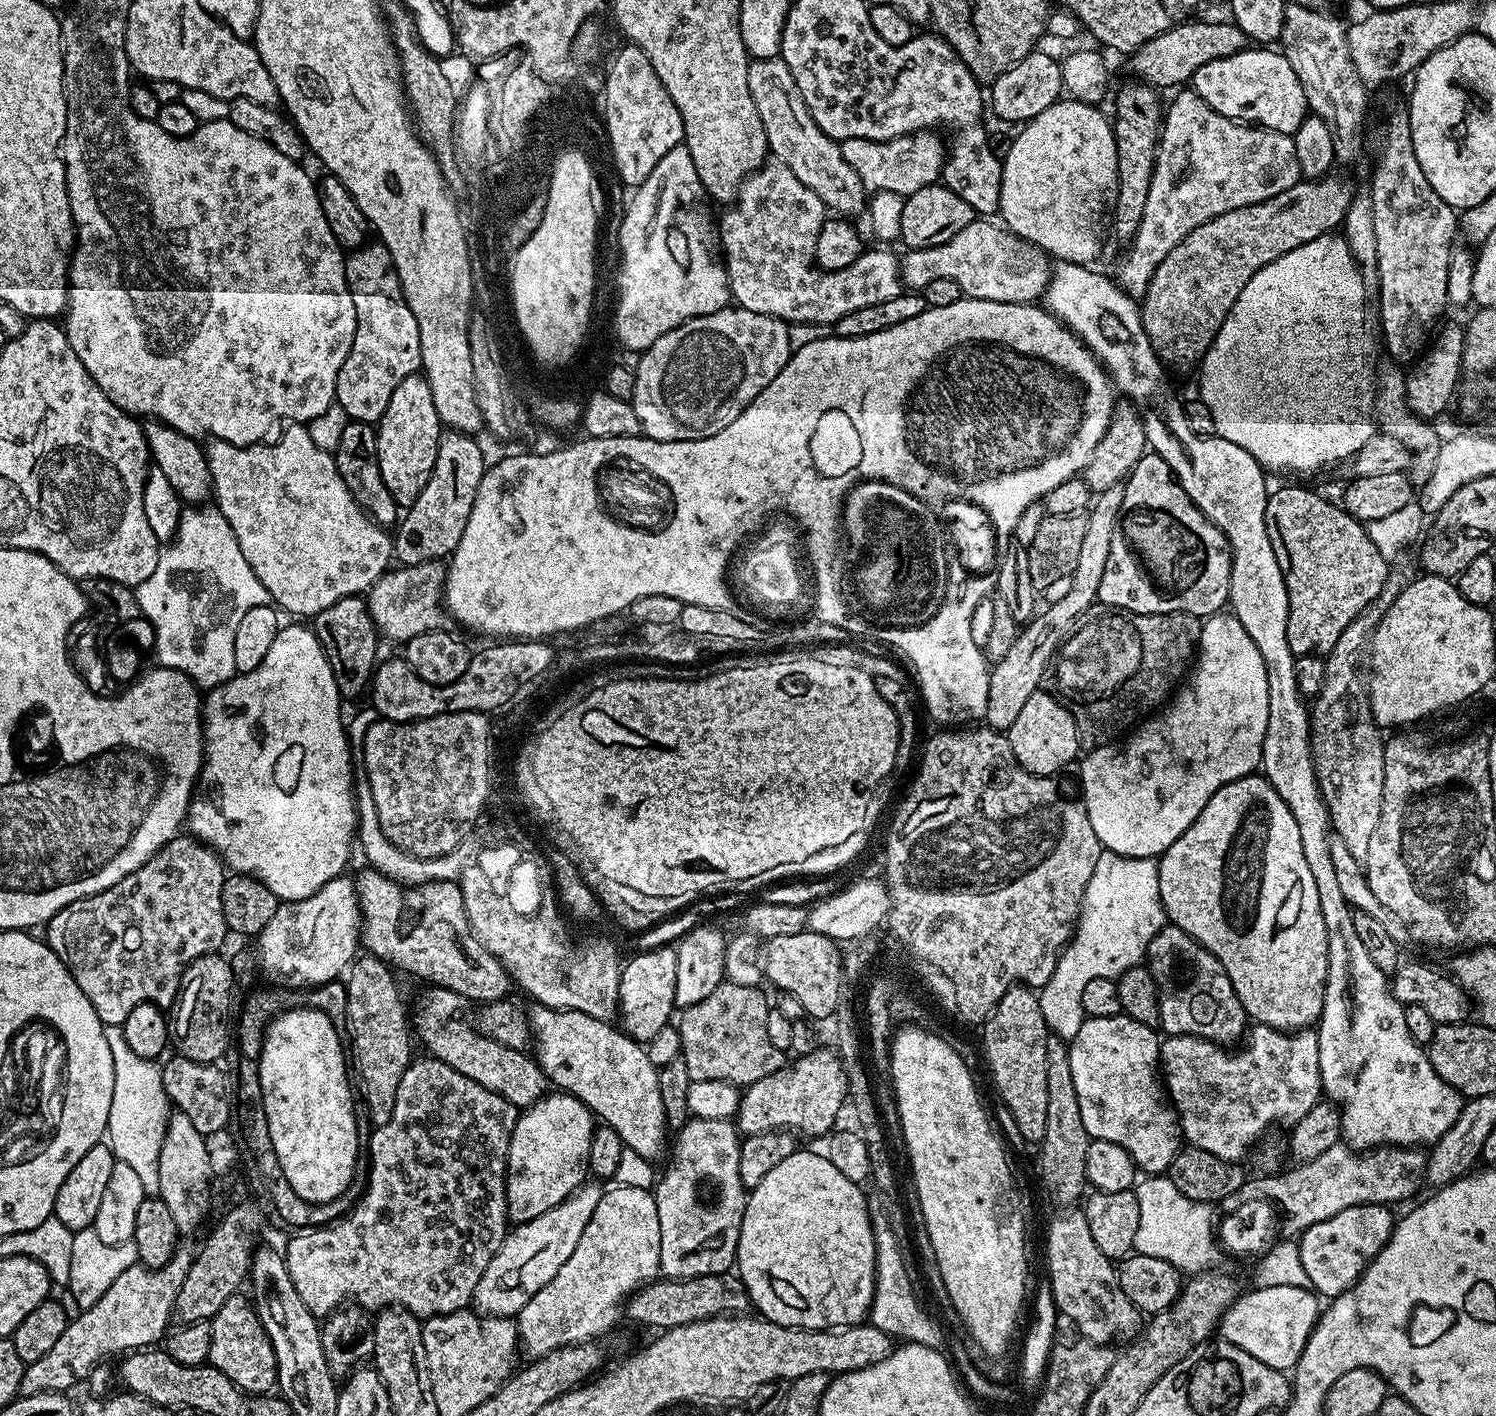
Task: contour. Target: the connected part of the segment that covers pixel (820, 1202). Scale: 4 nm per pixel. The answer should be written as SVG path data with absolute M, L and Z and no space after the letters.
M798 1150L790 1154L790 1158L782 1158L758 1186L748 1192L748 1205L742 1218L740 1227L740 1237L736 1247L735 1271L740 1277L740 1281L746 1286L751 1307L763 1319L774 1322L778 1326L787 1328L805 1328L806 1330L818 1330L819 1328L841 1328L851 1324L863 1324L869 1319L872 1299L875 1296L875 1240L872 1233L871 1211L868 1200L864 1197L865 1189L859 1184L850 1182L846 1174L841 1174L834 1162L830 1162L827 1155L816 1152L804 1152Z

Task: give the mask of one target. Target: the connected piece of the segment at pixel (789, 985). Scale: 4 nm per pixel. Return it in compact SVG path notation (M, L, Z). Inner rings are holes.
M805 930L798 934L786 934L786 938L775 936L773 940L767 941L765 948L768 949L762 952L763 975L768 984L769 982L773 984L773 989L794 994L811 1018L813 1016L816 1020L824 1020L827 1016L828 1019L835 1017L842 957L841 949L836 949L839 948L837 941L824 937L822 933Z

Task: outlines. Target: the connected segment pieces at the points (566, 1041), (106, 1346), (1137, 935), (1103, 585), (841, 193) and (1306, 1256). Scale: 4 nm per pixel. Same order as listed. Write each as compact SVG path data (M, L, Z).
M533 1003L531 1007L527 1009L527 1013L528 1025L532 1027L534 1059L548 1077L549 1085L578 1098L592 1111L593 1117L618 1130L618 1138L622 1138L625 1148L636 1151L642 1158L651 1162L658 1161L664 1152L664 1135L669 1135L670 1129L666 1111L662 1106L659 1071L650 1062L645 1045L641 1041L633 1040L615 1023L590 1018L590 1014L548 1008L545 1004L538 1003Z
M180 1246L170 1258L170 1262L166 1262L166 1266L145 1268L143 1264L137 1262L134 1266L122 1270L122 1274L118 1274L118 1278L114 1278L114 1286L110 1286L110 1290L106 1290L106 1294L102 1298L98 1298L98 1302L94 1302L94 1306L83 1309L77 1320L76 1317L69 1319L66 1330L62 1330L62 1338L58 1338L58 1343L54 1345L54 1350L50 1350L50 1354L46 1354L42 1358L38 1358L38 1362L25 1367L20 1396L33 1396L43 1392L67 1393L68 1388L74 1387L79 1380L80 1383L87 1381L92 1369L101 1362L107 1361L104 1360L107 1356L112 1356L115 1352L127 1354L133 1350L144 1350L155 1345L152 1344L155 1340L163 1341L169 1331L168 1320L173 1319L172 1307L178 1298L178 1290L190 1270L193 1259L193 1249Z
M1107 850L1101 851L1098 866L1094 866L1094 874L1090 874L1086 894L1080 903L1076 930L1071 940L1064 945L1064 951L1054 966L1054 974L1050 974L1050 982L1046 982L1046 986L1038 992L1042 1018L1046 1018L1046 1026L1051 1035L1071 1042L1078 1034L1086 1019L1082 1010L1082 990L1093 978L1119 978L1126 970L1141 967L1145 963L1154 934L1158 934L1158 930L1166 923L1158 890L1159 869L1159 863L1153 858L1130 858Z
M1146 454L1136 463L1132 471L1126 477L1124 484L1124 501L1122 502L1122 510L1120 518L1116 521L1116 529L1114 530L1114 538L1110 542L1110 552L1106 558L1106 568L1102 570L1102 578L1098 586L1097 601L1112 610L1121 612L1137 612L1138 614L1166 614L1167 612L1186 612L1189 616L1198 616L1207 618L1217 615L1221 611L1220 608L1229 603L1228 588L1230 586L1230 574L1232 573L1232 551L1226 542L1226 538L1222 534L1222 530L1218 530L1218 526L1214 526L1214 522L1210 522L1206 518L1206 514L1202 514L1202 510L1198 510L1198 506L1186 494L1186 490L1182 490L1182 486L1172 475L1170 466L1166 466L1166 462L1162 457L1155 454Z
M779 55L774 58L752 60L748 66L746 82L750 86L754 106L758 106L758 118L762 118L762 130L766 130L769 153L786 166L790 166L790 170L794 170L794 175L798 177L798 182L810 186L810 190L814 190L814 194L822 198L825 209L832 211L833 208L836 211L833 213L844 218L856 218L852 216L858 215L859 212L861 215L866 208L866 190L858 174L854 174L850 162L842 158L839 143L826 134L822 134L822 130L818 130L818 122L810 118L810 110L806 110L806 102L798 90L798 82L794 82L794 74L790 74L790 66L786 66L786 62L781 60Z
M1362 1204L1350 1206L1349 1209L1341 1210L1333 1217L1325 1221L1315 1222L1312 1226L1300 1233L1298 1243L1300 1245L1300 1258L1302 1267L1310 1277L1312 1288L1321 1297L1335 1298L1341 1296L1356 1283L1362 1273L1368 1269L1368 1263L1386 1246L1394 1227L1393 1209L1387 1204Z

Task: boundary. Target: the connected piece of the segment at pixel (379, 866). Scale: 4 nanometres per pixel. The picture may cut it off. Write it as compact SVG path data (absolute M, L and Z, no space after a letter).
M360 774L355 777L354 791L356 793L356 821L358 823L358 848L364 851L367 863L391 880L400 881L404 886L425 884L427 880L456 880L464 872L466 863L459 851L445 856L435 856L423 860L421 856L411 856L404 852L386 834L382 834L382 822L378 822L378 806L374 806L374 798L370 794L370 782L367 776Z

